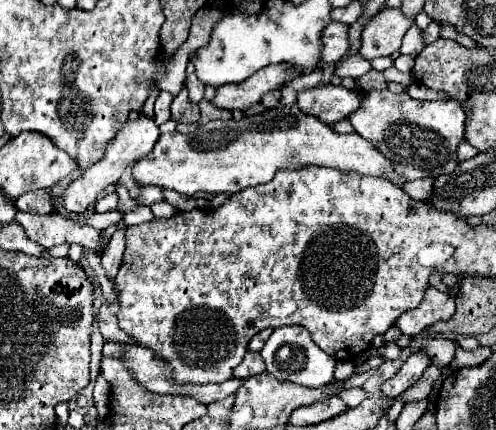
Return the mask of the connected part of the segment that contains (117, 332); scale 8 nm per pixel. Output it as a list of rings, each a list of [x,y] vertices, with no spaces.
[[[114,298],[114,302],[108,302],[108,300],[102,300],[102,306],[96,314],[96,322],[98,322],[98,328],[104,336],[104,340],[114,340],[114,342],[128,342],[128,344],[134,344],[126,334],[122,334],[122,330],[118,328],[116,324],[116,314],[120,310],[120,302],[118,298]]]

